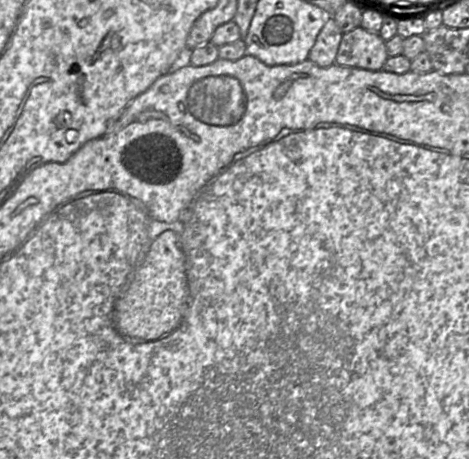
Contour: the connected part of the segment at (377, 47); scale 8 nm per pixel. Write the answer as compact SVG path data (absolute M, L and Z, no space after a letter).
M358 26L343 34L335 62L341 66L378 71L387 58L386 41L379 33Z

